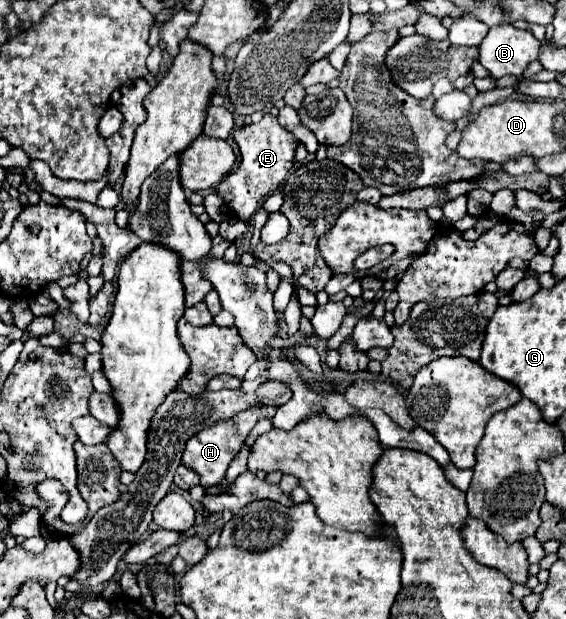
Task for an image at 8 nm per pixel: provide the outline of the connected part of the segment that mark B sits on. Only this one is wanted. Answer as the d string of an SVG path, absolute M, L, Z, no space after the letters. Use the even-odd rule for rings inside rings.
M511 24L493 26L479 46L479 62L491 78L521 76L523 70L537 60L541 42L527 30L517 30Z

